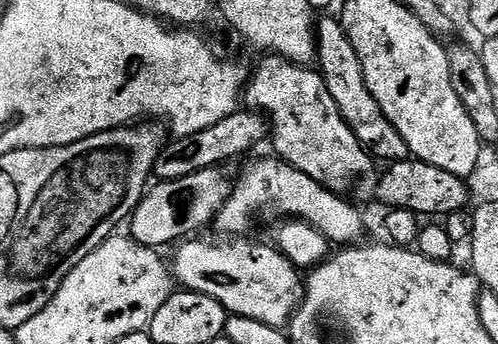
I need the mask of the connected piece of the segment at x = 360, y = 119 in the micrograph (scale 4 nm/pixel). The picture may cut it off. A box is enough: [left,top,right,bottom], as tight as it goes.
[315,17,409,164]

